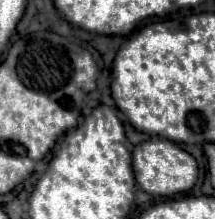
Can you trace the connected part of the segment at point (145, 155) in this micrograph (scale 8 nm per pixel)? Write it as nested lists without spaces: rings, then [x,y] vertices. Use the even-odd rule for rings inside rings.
[[[151,138],[137,144],[133,150],[133,172],[139,188],[155,196],[175,196],[191,190],[197,182],[195,158],[167,138]]]

